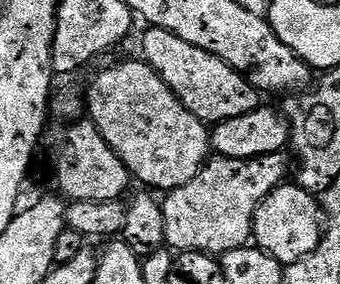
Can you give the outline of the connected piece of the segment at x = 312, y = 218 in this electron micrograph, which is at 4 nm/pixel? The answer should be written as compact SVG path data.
M297 184L276 187L254 213L253 241L259 250L273 256L283 267L301 264L308 255L316 252L316 248L322 243L323 233L323 203Z

